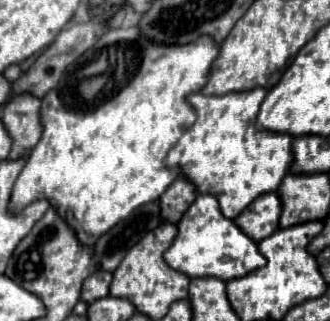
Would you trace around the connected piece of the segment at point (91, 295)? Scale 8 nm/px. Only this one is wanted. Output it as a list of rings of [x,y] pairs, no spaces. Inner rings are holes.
[[[97,271],[93,273],[91,277],[87,277],[87,281],[83,283],[83,293],[81,293],[81,299],[87,301],[87,303],[93,303],[101,297],[107,297],[109,295],[109,285],[113,281],[113,273],[111,271]]]

